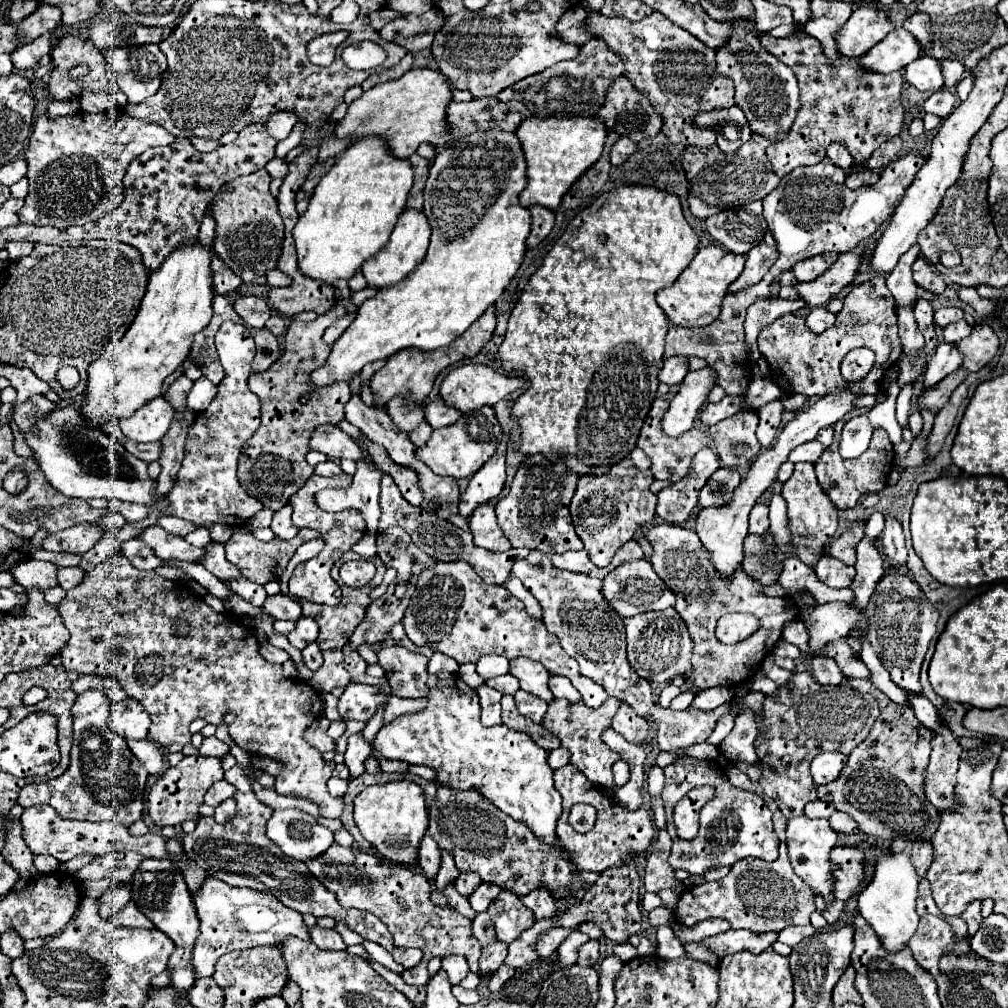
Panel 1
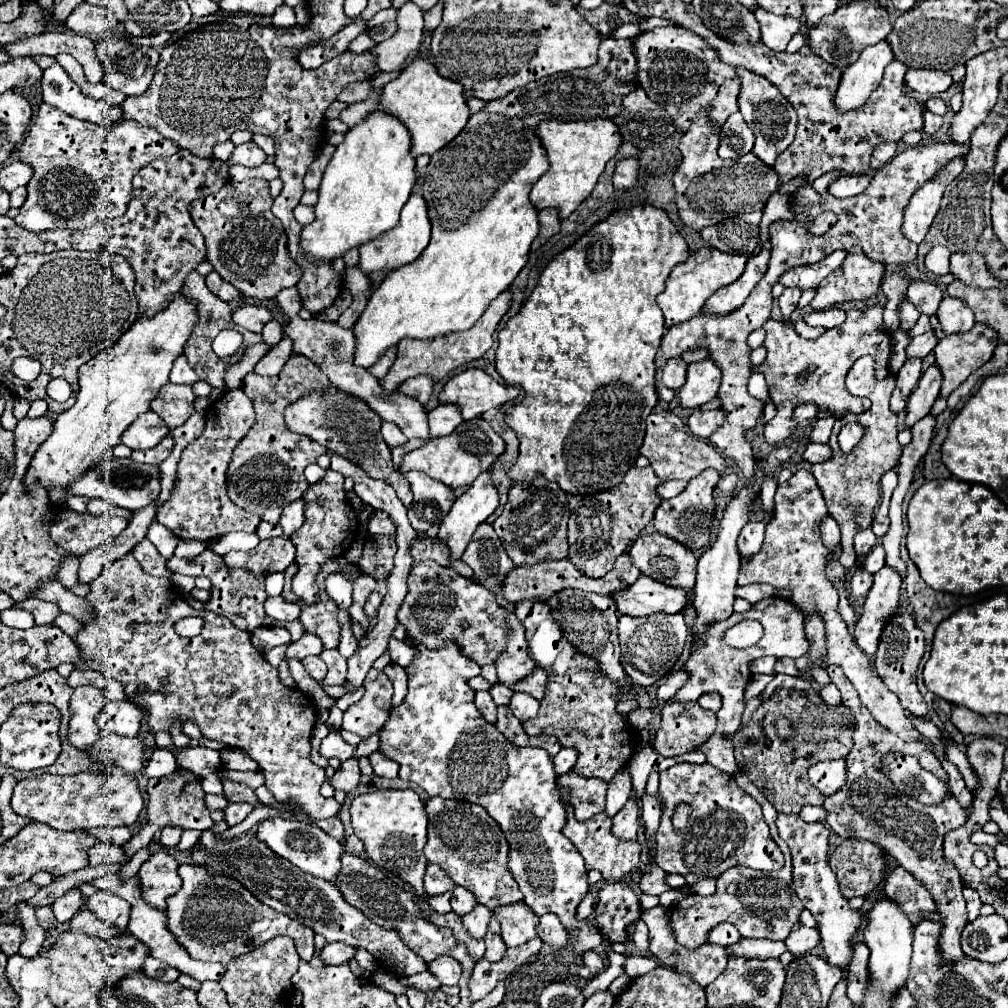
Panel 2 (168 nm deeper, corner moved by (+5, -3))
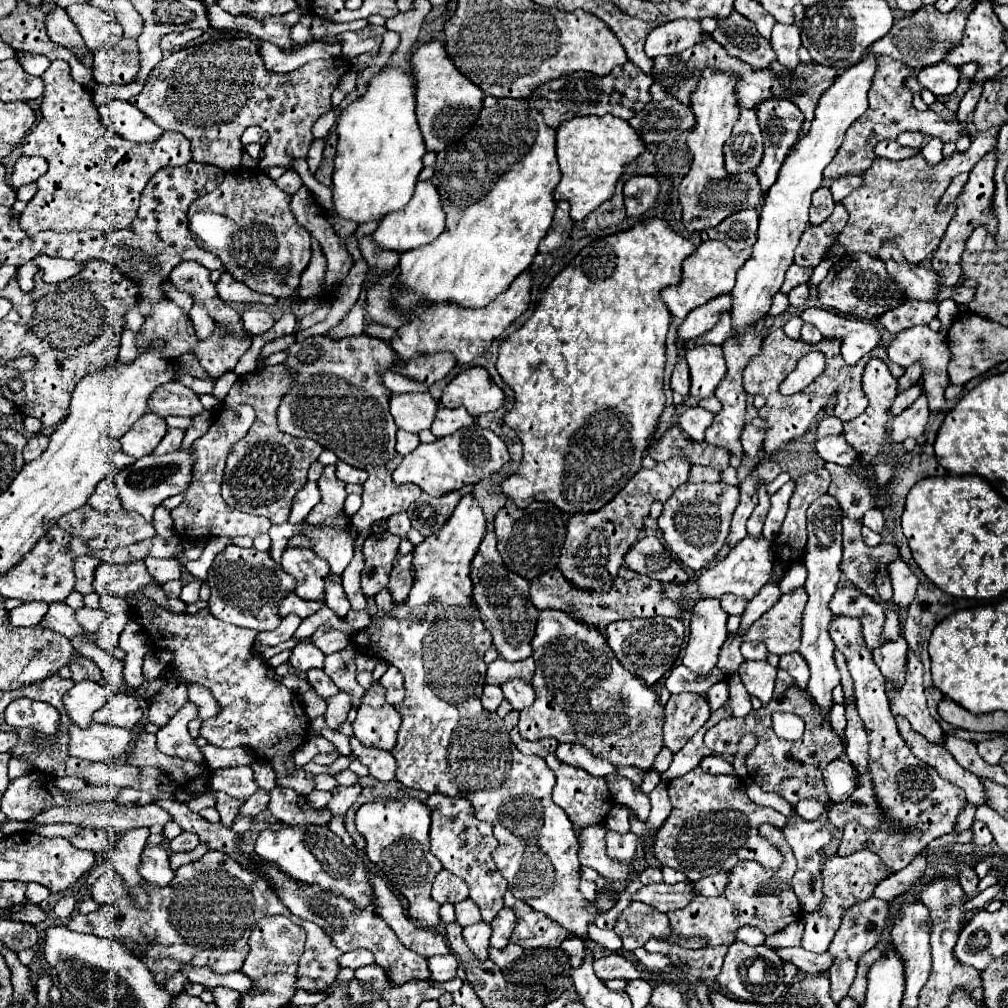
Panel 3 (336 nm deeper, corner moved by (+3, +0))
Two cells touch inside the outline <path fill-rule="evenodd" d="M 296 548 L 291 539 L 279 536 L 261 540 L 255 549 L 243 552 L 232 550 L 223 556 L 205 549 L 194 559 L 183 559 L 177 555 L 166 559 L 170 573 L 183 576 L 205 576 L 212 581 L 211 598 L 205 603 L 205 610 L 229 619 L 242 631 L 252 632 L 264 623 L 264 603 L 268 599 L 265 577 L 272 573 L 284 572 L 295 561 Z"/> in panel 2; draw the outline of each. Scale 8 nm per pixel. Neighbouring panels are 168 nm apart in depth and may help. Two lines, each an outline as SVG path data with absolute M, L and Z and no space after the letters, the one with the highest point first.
M279 536L270 539L261 540L255 549L243 552L240 550L232 550L222 556L225 566L229 569L242 569L249 571L250 574L258 578L265 578L272 573L284 572L291 563L295 561L296 548L291 539L285 536Z
M209 548L194 559L185 560L174 554L166 559L166 564L172 574L194 577L205 576L212 581L211 598L205 603L205 610L224 616L237 628L241 628L242 631L252 632L264 623L263 618L266 615L264 603L268 599L265 590L265 578L255 577L249 571L242 569L229 569L225 566L222 556L213 553Z

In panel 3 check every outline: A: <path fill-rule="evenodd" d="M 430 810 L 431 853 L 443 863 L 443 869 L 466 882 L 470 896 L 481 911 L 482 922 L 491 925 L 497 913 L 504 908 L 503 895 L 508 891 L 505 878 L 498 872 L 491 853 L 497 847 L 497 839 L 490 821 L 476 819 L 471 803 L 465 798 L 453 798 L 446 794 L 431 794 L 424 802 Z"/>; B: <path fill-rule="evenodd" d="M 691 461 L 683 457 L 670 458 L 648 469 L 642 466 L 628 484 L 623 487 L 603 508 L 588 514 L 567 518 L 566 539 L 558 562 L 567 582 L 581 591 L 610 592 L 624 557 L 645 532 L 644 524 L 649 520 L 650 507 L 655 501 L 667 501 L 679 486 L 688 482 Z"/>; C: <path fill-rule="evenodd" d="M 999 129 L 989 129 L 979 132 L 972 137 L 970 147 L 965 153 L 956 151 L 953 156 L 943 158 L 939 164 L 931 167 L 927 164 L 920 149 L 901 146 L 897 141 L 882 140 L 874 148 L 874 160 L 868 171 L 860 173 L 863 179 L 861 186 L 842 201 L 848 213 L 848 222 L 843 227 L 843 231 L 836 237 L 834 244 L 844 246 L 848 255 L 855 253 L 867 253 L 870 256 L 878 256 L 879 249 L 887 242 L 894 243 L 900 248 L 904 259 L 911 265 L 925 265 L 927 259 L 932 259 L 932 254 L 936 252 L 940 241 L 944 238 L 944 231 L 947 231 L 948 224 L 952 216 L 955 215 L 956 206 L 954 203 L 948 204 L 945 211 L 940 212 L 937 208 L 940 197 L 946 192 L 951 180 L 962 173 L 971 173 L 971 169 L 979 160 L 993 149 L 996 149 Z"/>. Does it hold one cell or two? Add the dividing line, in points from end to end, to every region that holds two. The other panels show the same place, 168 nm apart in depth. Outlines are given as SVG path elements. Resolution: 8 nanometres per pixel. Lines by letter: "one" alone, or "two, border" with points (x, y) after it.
A: one
B: one
C: two, border (919, 153), (898, 160), (875, 156)

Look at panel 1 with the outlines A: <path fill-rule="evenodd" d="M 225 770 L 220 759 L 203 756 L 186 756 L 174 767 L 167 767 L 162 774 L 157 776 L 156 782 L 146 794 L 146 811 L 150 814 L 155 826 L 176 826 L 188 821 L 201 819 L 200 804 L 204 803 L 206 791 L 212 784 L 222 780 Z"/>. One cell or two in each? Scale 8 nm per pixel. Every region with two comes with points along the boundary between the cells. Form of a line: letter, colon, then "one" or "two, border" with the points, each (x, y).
A: one

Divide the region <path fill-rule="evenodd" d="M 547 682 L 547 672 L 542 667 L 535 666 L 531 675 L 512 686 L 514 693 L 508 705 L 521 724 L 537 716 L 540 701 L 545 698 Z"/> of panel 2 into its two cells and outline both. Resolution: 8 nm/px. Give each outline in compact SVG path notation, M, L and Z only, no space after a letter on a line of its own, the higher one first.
M535 666L535 669L531 675L528 675L526 679L516 683L515 686L512 686L512 691L523 692L531 695L531 697L534 697L537 701L541 701L545 698L547 682L547 672L544 671L542 667Z
M514 692L508 705L521 724L525 724L525 722L529 722L529 719L537 716L540 701L523 692Z

